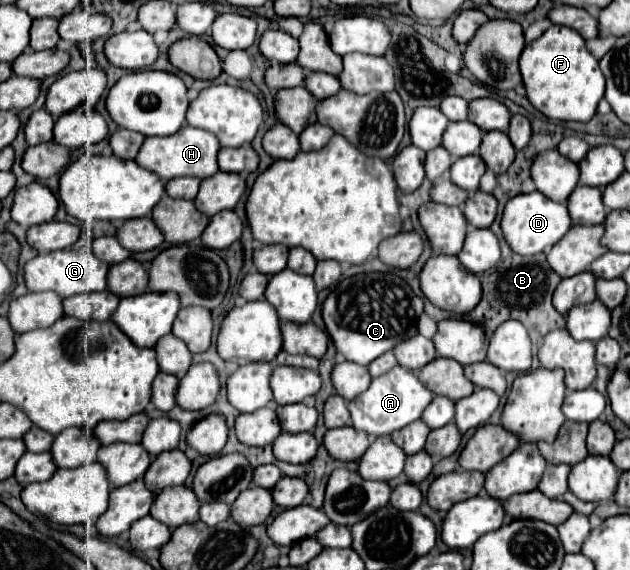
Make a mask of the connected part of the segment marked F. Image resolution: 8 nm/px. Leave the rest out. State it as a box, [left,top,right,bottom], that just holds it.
[520,24,604,122]

